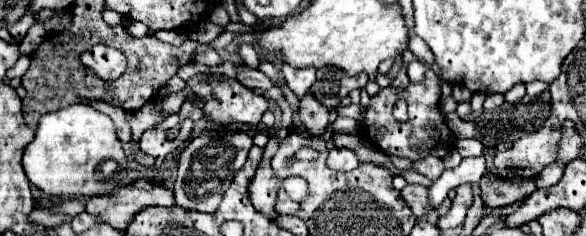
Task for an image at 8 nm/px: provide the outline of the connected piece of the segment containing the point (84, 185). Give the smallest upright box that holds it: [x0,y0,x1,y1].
[23,104,127,196]

